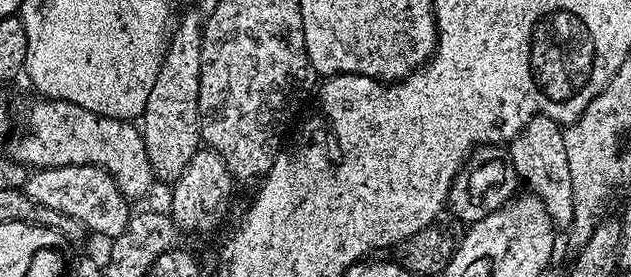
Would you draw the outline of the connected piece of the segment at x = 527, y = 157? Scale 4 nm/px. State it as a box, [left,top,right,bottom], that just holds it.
[509,115,573,229]

